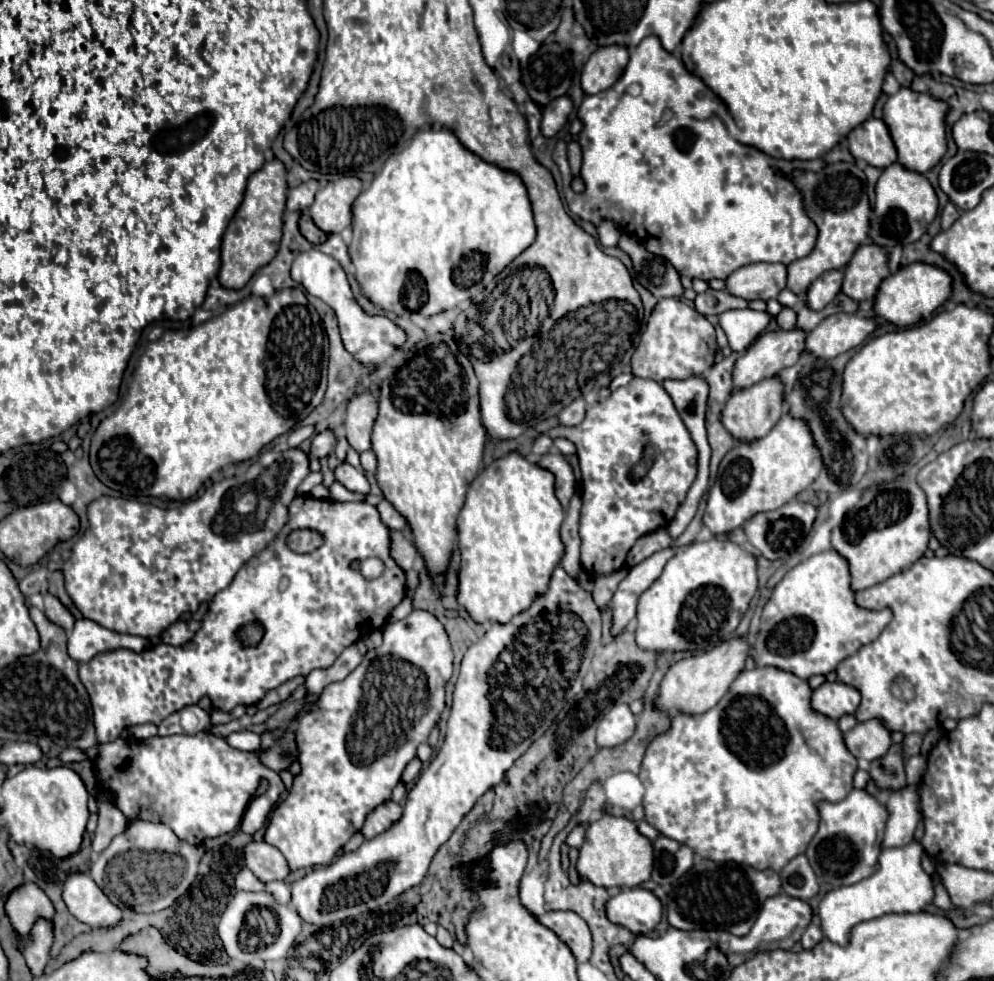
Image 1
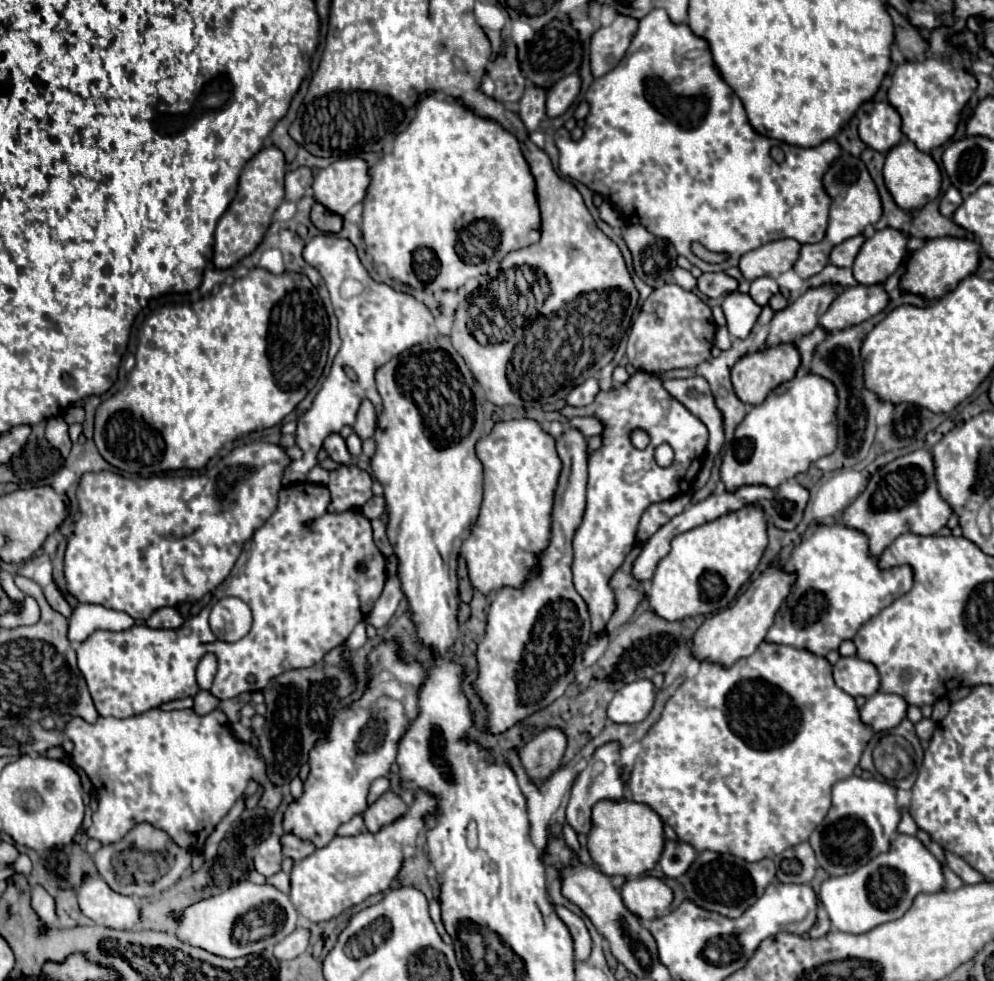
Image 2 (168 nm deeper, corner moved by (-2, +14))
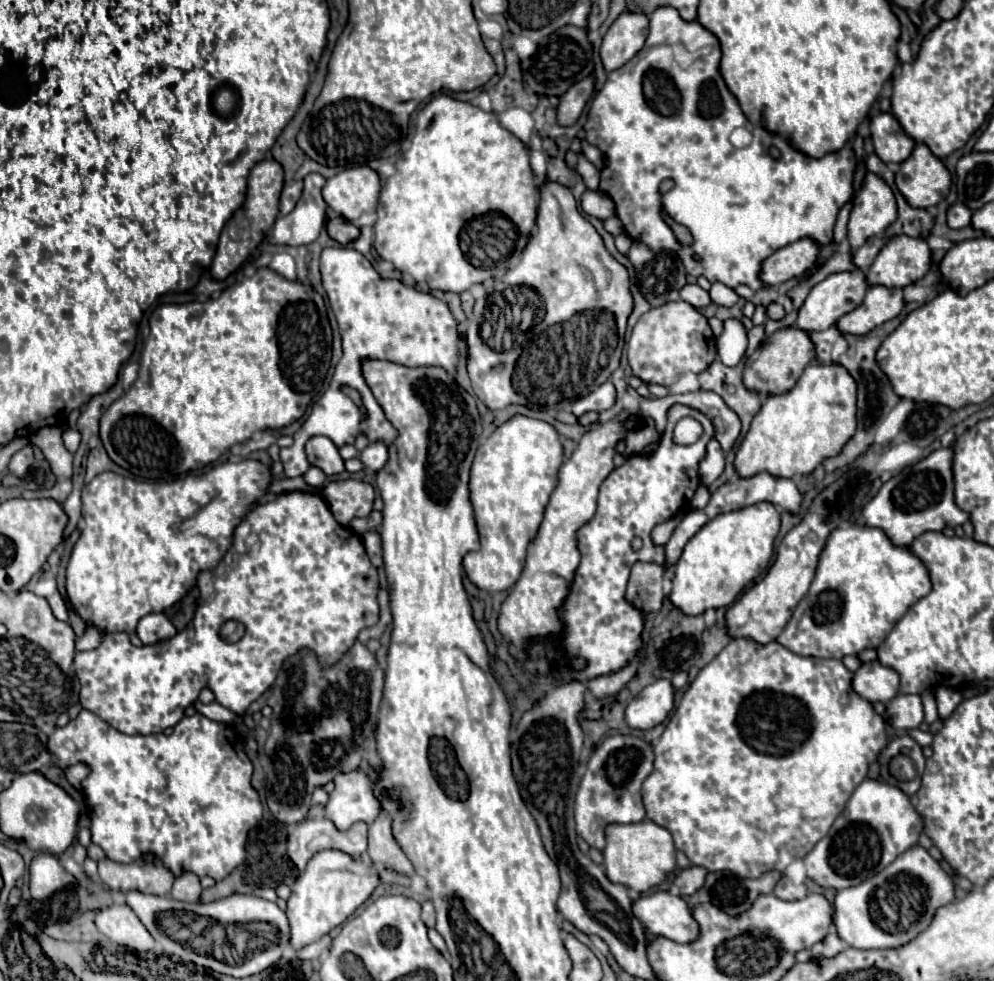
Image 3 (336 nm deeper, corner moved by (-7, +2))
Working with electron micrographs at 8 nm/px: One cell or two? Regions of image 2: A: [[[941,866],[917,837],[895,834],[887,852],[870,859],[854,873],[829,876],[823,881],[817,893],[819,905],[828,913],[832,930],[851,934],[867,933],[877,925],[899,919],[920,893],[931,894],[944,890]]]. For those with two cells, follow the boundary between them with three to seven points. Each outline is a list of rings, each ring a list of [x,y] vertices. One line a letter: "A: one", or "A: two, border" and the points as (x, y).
A: one

